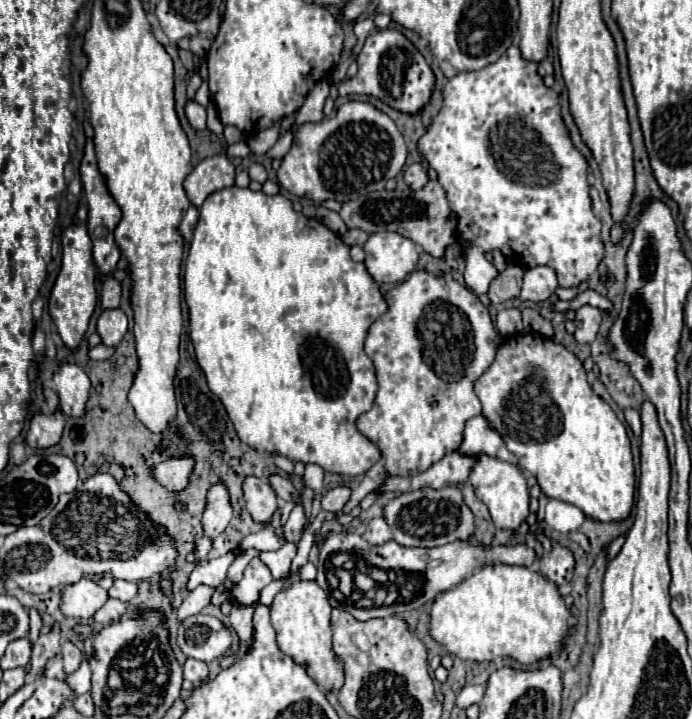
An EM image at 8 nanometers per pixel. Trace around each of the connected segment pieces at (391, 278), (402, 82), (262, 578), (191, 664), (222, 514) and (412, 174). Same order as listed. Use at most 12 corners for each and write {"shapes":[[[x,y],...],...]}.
{"shapes":[[[370,234],[366,268],[378,284],[402,282],[420,248],[400,234]],[[400,30],[368,34],[340,96],[416,116],[436,84]],[[252,558],[230,588],[232,602],[252,606],[272,580],[270,568]],[[188,658],[184,678],[190,682],[208,678],[208,664]],[[226,488],[208,492],[206,538],[216,540],[232,518]],[[412,164],[404,180],[412,190],[420,190],[428,182],[422,164]]]}

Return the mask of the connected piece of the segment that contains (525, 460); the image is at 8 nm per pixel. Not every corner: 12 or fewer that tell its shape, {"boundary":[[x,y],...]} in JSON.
{"boundary":[[498,346],[482,414],[546,496],[634,506],[630,438],[582,362]]}

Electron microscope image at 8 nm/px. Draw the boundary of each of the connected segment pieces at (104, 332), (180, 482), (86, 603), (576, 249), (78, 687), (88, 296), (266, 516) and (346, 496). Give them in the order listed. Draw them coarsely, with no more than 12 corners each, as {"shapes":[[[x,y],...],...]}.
{"shapes":[[[122,308],[104,310],[98,334],[106,346],[116,346],[128,330]],[[192,458],[154,468],[158,482],[178,492],[188,484]],[[82,578],[62,594],[62,614],[92,618],[108,592]],[[512,44],[446,82],[418,152],[476,294],[500,250],[564,288],[604,258],[588,162]],[[84,660],[66,682],[76,694],[90,692],[90,666]],[[86,226],[62,234],[50,316],[78,350],[94,314],[96,264]],[[248,476],[244,500],[254,522],[266,524],[278,498],[266,480]],[[334,488],[322,498],[324,510],[338,514],[350,500],[348,488]]]}

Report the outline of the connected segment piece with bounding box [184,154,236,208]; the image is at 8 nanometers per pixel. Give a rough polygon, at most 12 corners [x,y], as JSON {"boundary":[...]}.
{"boundary":[[224,154],[206,158],[188,174],[186,196],[200,208],[210,194],[234,184]]}

